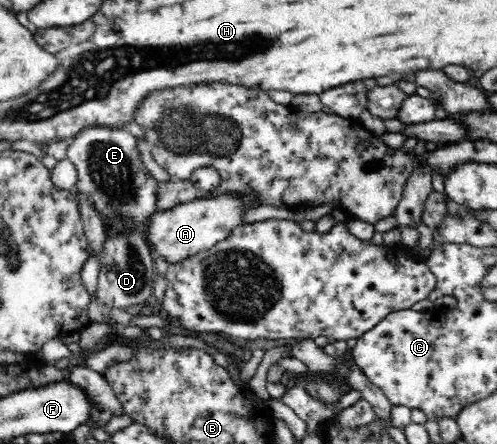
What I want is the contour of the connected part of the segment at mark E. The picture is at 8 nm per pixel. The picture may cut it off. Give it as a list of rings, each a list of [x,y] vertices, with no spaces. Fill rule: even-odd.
[[[95,126],[81,130],[70,142],[66,151],[66,157],[76,167],[78,180],[75,185],[76,194],[83,194],[87,200],[91,200],[93,210],[105,221],[108,231],[135,229],[139,225],[150,221],[150,217],[157,212],[158,183],[141,160],[141,154],[137,149],[137,141],[131,133],[123,129],[109,129],[109,127]]]

